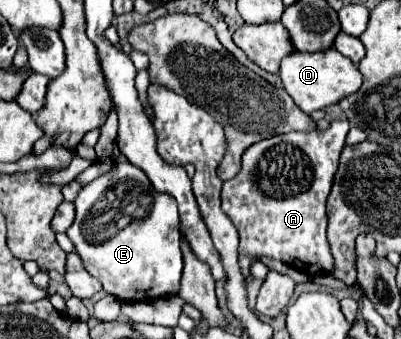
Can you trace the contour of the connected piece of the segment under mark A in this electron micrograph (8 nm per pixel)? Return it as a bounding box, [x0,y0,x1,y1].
[222,121,350,279]

